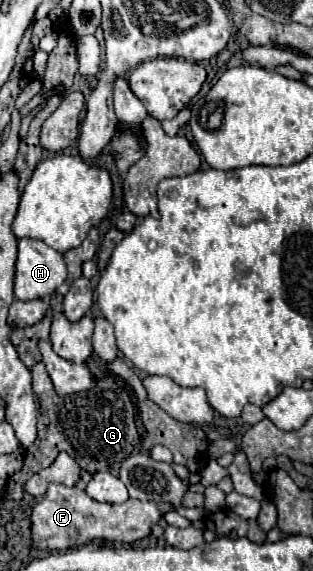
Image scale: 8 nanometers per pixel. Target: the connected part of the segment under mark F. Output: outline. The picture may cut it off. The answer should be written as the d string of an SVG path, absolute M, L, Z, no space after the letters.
M48 484L46 494L32 510L32 544L36 548L48 550L66 550L82 546L90 540L116 540L116 542L136 542L150 534L150 528L168 512L168 504L152 504L140 500L126 500L122 504L102 504L92 500L84 490L64 484Z

